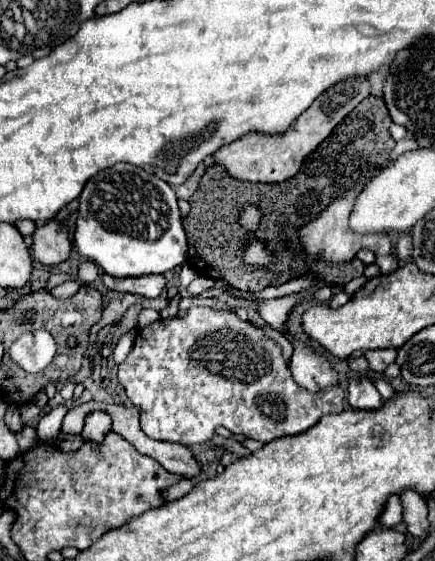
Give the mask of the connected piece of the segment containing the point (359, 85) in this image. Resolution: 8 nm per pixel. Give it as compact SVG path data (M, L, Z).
M351 77L351 81L339 81L339 85L333 85L331 89L323 91L313 105L297 117L297 121L287 129L287 133L281 133L279 137L267 137L263 133L247 133L247 137L241 137L239 141L233 141L219 149L213 157L215 163L225 165L227 171L241 181L253 181L253 183L281 183L289 177L293 177L303 159L333 131L337 123L347 117L367 95L369 95L369 79L367 77Z

